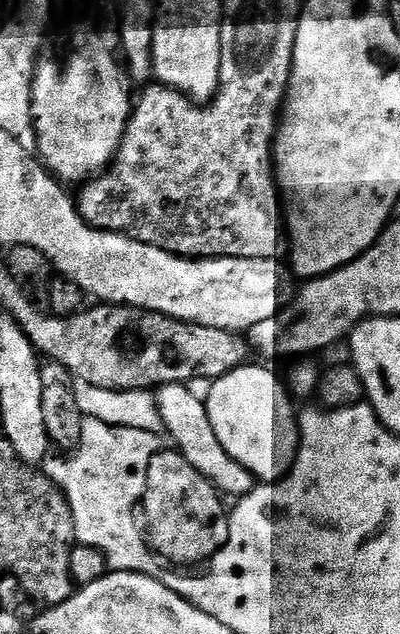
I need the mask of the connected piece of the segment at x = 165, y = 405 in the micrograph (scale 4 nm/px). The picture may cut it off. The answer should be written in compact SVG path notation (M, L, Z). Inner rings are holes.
M175 382L169 386L159 387L155 391L156 407L162 416L162 424L167 437L172 437L171 445L189 464L198 468L198 472L202 472L202 476L206 476L206 480L212 483L221 495L249 494L254 488L252 473L246 468L242 468L242 464L238 464L238 460L230 457L226 448L222 448L222 444L218 444L218 436L214 436L214 428L210 428L210 416L205 406L205 399L188 389L192 388Z

